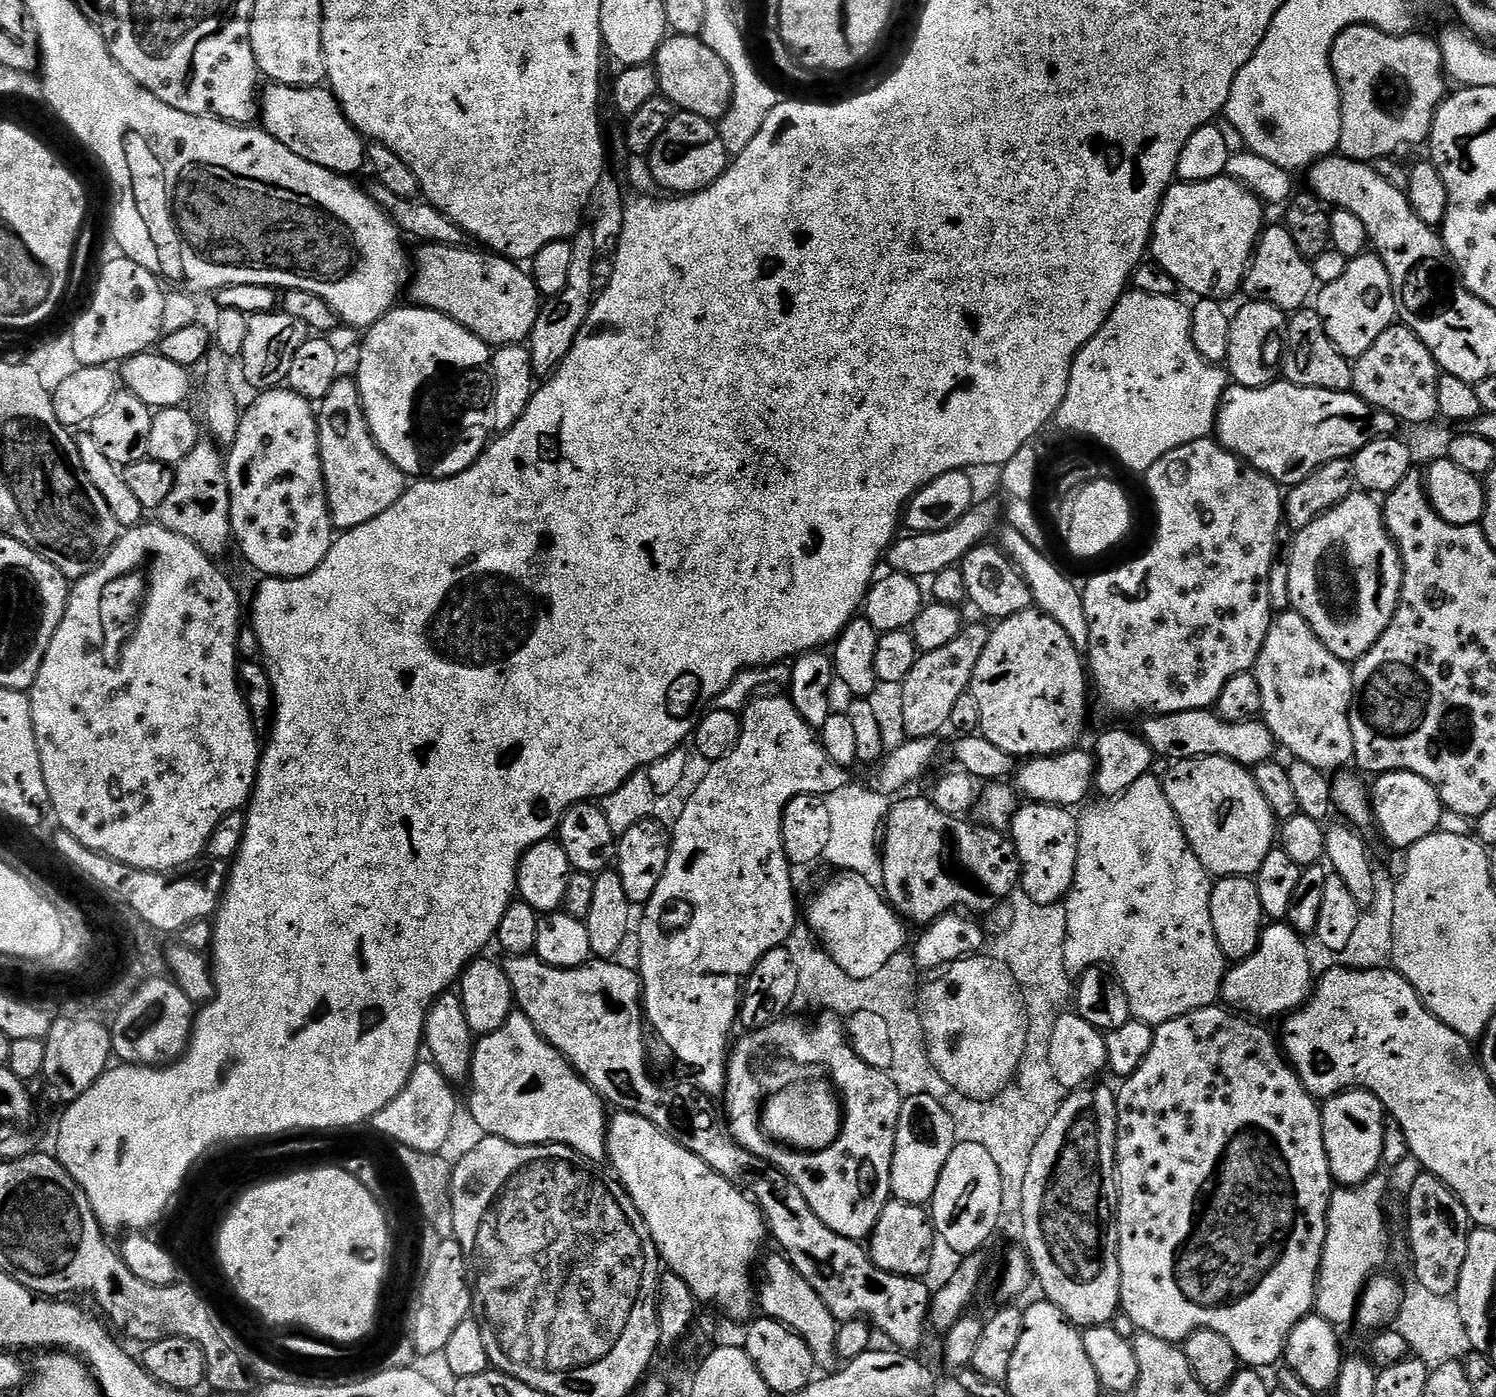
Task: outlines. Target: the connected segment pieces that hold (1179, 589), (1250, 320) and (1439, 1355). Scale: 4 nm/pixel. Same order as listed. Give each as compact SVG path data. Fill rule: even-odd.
M1209 438L1209 439L1206 439L1206 440L1195 440L1195 441L1194 441L1194 442L1190 442L1190 443L1189 443L1189 444L1187 444L1187 445L1186 445L1186 446L1182 446L1182 447L1181 447L1181 448L1179 448L1179 449L1178 449L1178 450L1174 450L1174 451L1173 451L1173 452L1171 452L1171 453L1170 453L1170 454L1169 454L1169 456L1163 456L1163 457L1162 457L1162 458L1161 458L1161 460L1159 460L1159 461L1158 461L1158 462L1154 462L1154 466L1153 466L1153 467L1152 467L1152 468L1150 468L1150 469L1148 469L1148 471L1147 471L1147 473L1146 473L1146 479L1148 479L1148 492L1149 492L1149 494L1150 494L1150 495L1152 495L1152 500L1153 500L1153 502L1154 502L1154 503L1156 503L1156 512L1157 512L1157 516L1156 516L1156 541L1154 541L1154 542L1153 542L1153 544L1152 544L1152 545L1150 545L1150 546L1149 546L1149 548L1148 548L1148 549L1146 549L1146 550L1145 550L1145 552L1144 552L1144 553L1142 553L1142 554L1141 554L1141 556L1140 556L1140 557L1138 557L1138 558L1137 558L1137 560L1132 560L1132 561L1130 561L1130 562L1129 562L1129 564L1124 564L1124 565L1122 565L1122 566L1121 566L1121 568L1112 568L1112 569L1110 569L1110 570L1109 570L1109 572L1100 572L1100 573L1098 573L1098 574L1097 574L1097 576L1092 576L1092 577L1090 577L1090 578L1089 578L1089 580L1088 580L1088 585L1086 585L1086 586L1085 586L1085 585L1083 585L1083 588L1082 588L1082 591L1083 591L1083 594L1084 594L1084 605L1085 605L1085 606L1086 606L1086 618L1087 618L1087 619L1088 619L1088 625L1089 625L1089 626L1090 626L1090 638L1089 638L1089 639L1088 639L1088 647L1087 647L1087 649L1086 649L1086 668L1087 668L1087 671L1088 671L1088 672L1089 672L1089 673L1090 673L1090 676L1091 676L1091 679L1092 679L1092 680L1093 680L1093 681L1094 681L1094 688L1095 688L1095 691L1096 691L1096 688L1097 688L1097 690L1098 690L1098 691L1100 691L1100 696L1101 696L1101 698L1102 698L1102 699L1104 699L1104 704L1105 704L1105 706L1106 706L1106 707L1108 707L1108 708L1109 708L1109 710L1110 710L1110 711L1112 711L1112 712L1121 712L1121 714L1122 714L1122 715L1124 715L1124 716L1140 716L1140 715L1141 715L1141 716L1140 716L1140 717L1144 717L1144 718L1147 718L1147 717L1149 717L1149 716L1169 716L1169 715L1170 715L1170 714L1178 714L1178 713L1179 713L1179 712L1185 712L1185 711L1186 711L1186 710L1198 710L1198 709L1199 709L1199 708L1207 708L1207 709L1211 709L1211 708L1212 708L1212 707L1213 707L1213 705L1215 705L1215 703L1216 703L1216 700L1217 700L1217 698L1218 698L1218 697L1220 697L1220 695L1221 695L1221 694L1222 694L1222 690L1223 690L1223 689L1224 689L1224 687L1225 687L1225 686L1226 686L1226 682L1230 682L1230 678L1234 678L1234 677L1235 677L1235 676L1237 676L1237 675L1238 675L1238 674L1242 674L1242 673L1243 673L1243 672L1252 672L1252 671L1253 671L1253 669L1255 669L1255 667L1256 667L1256 659L1258 659L1258 657L1259 657L1259 656L1260 656L1260 651L1262 651L1262 649L1264 649L1264 643L1265 643L1265 642L1266 642L1266 641L1267 641L1267 640L1268 640L1268 629L1269 629L1269 628L1271 628L1271 627L1272 627L1272 622L1273 622L1273 619L1274 619L1274 609L1273 609L1273 606L1272 606L1272 599L1271 599L1271 598L1270 598L1270 582L1269 582L1269 581L1268 581L1268 579L1269 579L1269 578L1270 578L1270 570L1271 570L1271 569L1272 569L1272 566L1273 566L1273 564L1275 564L1275 563L1277 563L1277 560L1278 560L1278 556L1276 556L1276 535L1278 535L1278 534L1279 534L1279 532L1280 532L1280 524L1281 524L1281 528L1282 528L1282 521L1283 521L1283 520L1284 520L1284 519L1285 519L1285 516L1286 516L1286 496L1285 496L1285 493L1284 493L1284 492L1283 492L1283 491L1282 491L1282 488L1281 488L1281 485L1279 485L1279 484L1277 484L1277 483L1276 483L1276 481L1275 481L1275 480L1271 480L1271 479L1270 479L1270 477L1269 477L1269 476L1267 476L1267 475L1266 475L1266 474L1262 474L1262 473L1261 473L1261 472L1260 472L1260 471L1259 471L1259 470L1258 470L1258 469L1257 469L1257 468L1255 468L1255 467L1254 467L1254 466L1250 466L1250 465L1249 465L1249 464L1247 464L1247 463L1246 463L1246 461L1245 461L1245 460L1242 460L1242 459L1240 459L1240 457L1239 457L1239 456L1236 456L1236 455L1235 455L1235 454L1233 454L1233 453L1232 453L1232 452L1228 452L1228 451L1226 451L1226 450L1225 450L1225 448L1224 448L1224 446L1223 446L1223 444L1221 444L1221 443L1220 443L1220 441L1219 441L1219 439L1216 439L1216 438Z
M1253 299L1244 302L1231 317L1230 354L1226 361L1231 379L1247 388L1264 388L1276 383L1280 368L1280 359L1286 356L1286 333L1289 317L1278 306L1265 300Z
M1419 1286L1413 1287L1413 1289L1413 1292L1411 1289L1407 1293L1405 1304L1398 1317L1398 1330L1402 1334L1402 1338L1406 1338L1409 1347L1418 1355L1418 1359L1431 1370L1438 1366L1446 1366L1446 1362L1454 1362L1467 1357L1472 1348L1472 1340L1468 1336L1468 1327L1455 1299L1451 1296L1438 1297L1433 1291Z

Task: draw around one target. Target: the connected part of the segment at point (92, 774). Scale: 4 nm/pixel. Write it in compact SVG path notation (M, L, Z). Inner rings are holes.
M159 522L148 523L127 529L112 548L112 553L97 566L97 577L120 576L117 580L108 580L101 588L92 578L75 581L66 614L54 634L54 642L50 642L50 650L40 667L38 678L30 689L30 699L50 808L54 816L56 812L60 819L59 827L78 838L82 846L107 856L117 865L125 864L125 869L171 873L200 855L203 857L218 825L226 817L239 813L251 801L252 791L256 788L256 772L260 769L262 740L248 709L244 689L240 687L242 660L236 657L236 647L240 644L240 596L235 586L216 565L219 563L194 546L194 542L174 534Z

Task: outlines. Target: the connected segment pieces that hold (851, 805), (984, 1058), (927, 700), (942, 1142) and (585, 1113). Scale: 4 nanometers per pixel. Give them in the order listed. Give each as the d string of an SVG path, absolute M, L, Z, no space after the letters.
M849 782L841 789L827 793L825 800L827 810L830 811L831 830L823 859L838 867L838 870L855 872L869 878L877 877L882 870L880 845L884 838L883 829L894 803L893 797L867 785L864 787Z
M977 954L974 956L966 956L948 965L943 969L942 974L937 978L933 984L928 984L924 988L924 1004L922 1000L922 1012L927 1019L924 1020L924 1035L930 1041L930 1055L932 1064L935 1065L937 1071L944 1076L946 1082L956 1090L960 1091L963 1095L969 1096L971 1100L987 1102L993 1096L997 1096L1002 1089L1008 1087L1016 1078L1016 1073L1020 1071L1020 1063L1024 1061L1024 1051L1027 1044L1027 1026L1028 1026L1028 1013L1024 1003L1023 995L1020 991L1020 986L1017 984L1014 974L1008 969L1008 965L1004 963L1003 959L997 958L996 960L989 954Z
M969 623L954 642L948 642L939 650L930 650L923 653L916 660L914 670L904 679L900 692L900 720L904 723L904 736L917 740L918 738L936 738L939 732L951 725L954 706L963 692L969 691L972 687L972 675L978 666L978 658L982 658L982 650L986 650L988 641L989 625Z
M928 1093L908 1096L904 1102L904 1114L900 1117L900 1125L896 1131L896 1149L892 1159L893 1197L907 1204L927 1205L931 1201L934 1190L938 1190L938 1178L942 1178L946 1158L950 1158L950 1154L956 1149L957 1143L954 1122L943 1105Z
M516 1010L512 1016L498 1030L481 1035L475 1041L474 1051L472 1053L472 1070L470 1073L470 1085L472 1089L468 1092L468 1108L472 1111L472 1116L476 1119L476 1124L481 1128L481 1133L497 1136L506 1142L514 1142L515 1144L564 1144L568 1148L573 1148L579 1156L587 1156L593 1162L600 1162L600 1159L606 1156L608 1147L608 1122L609 1117L604 1116L604 1108L606 1109L606 1101L596 1089L581 1078L575 1067L568 1063L568 1059L560 1053L547 1039L540 1037L540 1032L536 1029L537 1025L531 1020L525 1018L524 1013Z

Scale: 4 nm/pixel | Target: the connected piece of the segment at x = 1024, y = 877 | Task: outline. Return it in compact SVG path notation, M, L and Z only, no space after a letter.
M1028 802L1017 811L1010 825L1010 835L1020 859L1020 884L1035 904L1058 904L1071 893L1078 866L1080 826L1067 808L1053 804Z

